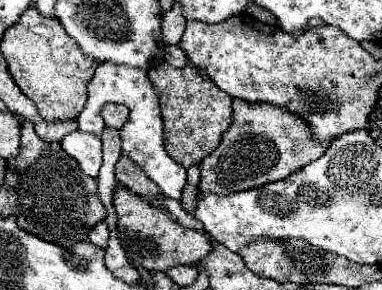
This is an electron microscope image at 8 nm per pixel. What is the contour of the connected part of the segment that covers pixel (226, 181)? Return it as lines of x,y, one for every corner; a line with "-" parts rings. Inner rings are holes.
233,99
233,123
223,133
219,147
203,159
199,189
203,193
229,195
281,181
297,169
303,169
307,163
319,159
327,147
329,141
313,139
305,119
291,115
283,107
273,103
249,103

